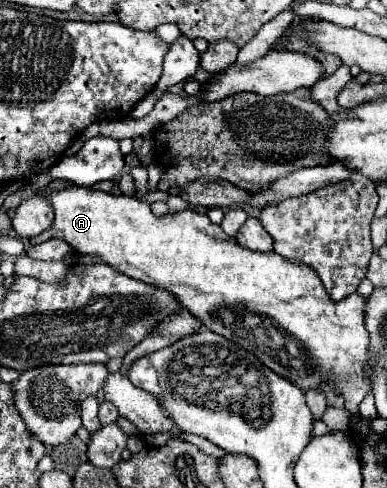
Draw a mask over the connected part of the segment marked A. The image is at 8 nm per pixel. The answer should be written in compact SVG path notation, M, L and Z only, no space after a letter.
M71 185L67 189L47 195L55 209L53 225L31 239L31 245L45 243L47 239L65 239L75 251L83 255L95 255L115 271L143 281L147 285L171 291L183 307L187 307L203 325L241 347L247 347L275 373L285 375L291 383L299 383L299 367L365 367L367 355L367 329L363 323L365 297L359 293L341 299L339 303L327 299L321 279L301 261L289 261L275 251L259 253L241 247L233 237L225 235L219 225L213 225L207 215L195 211L183 211L169 217L155 217L150 203L135 199L109 195L89 187Z

